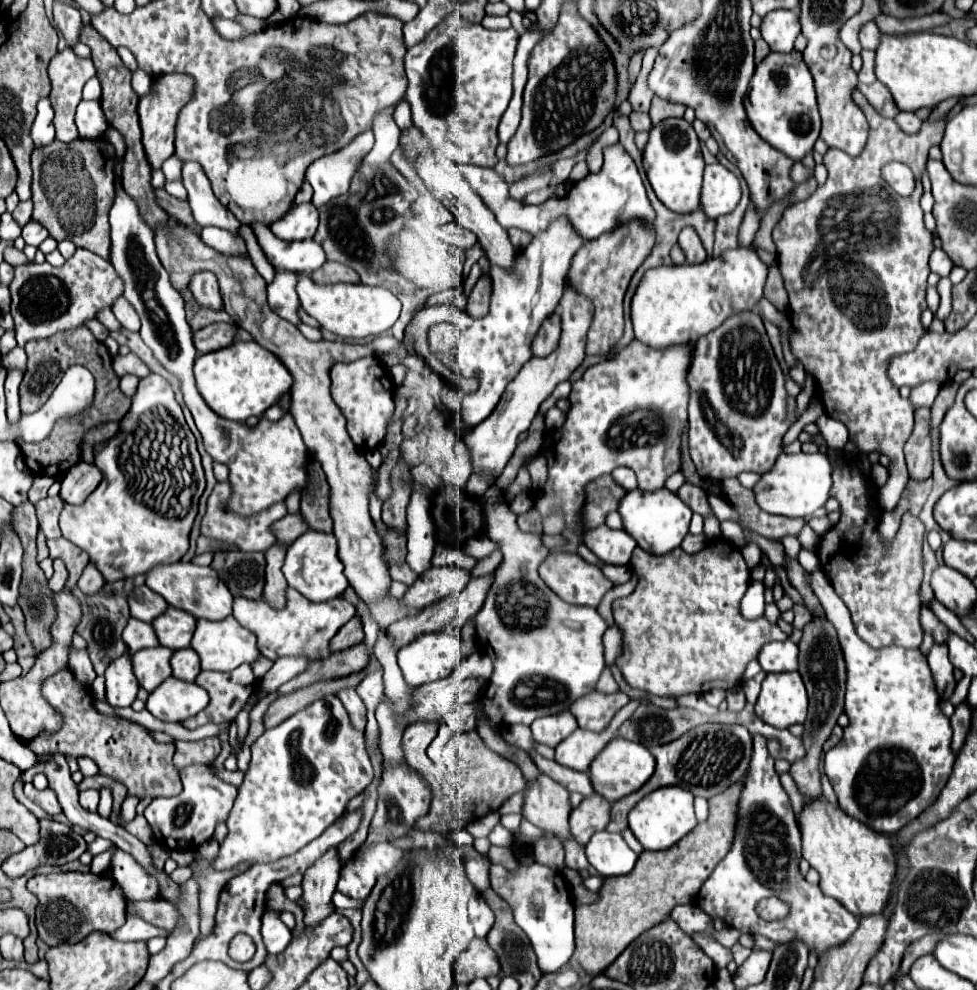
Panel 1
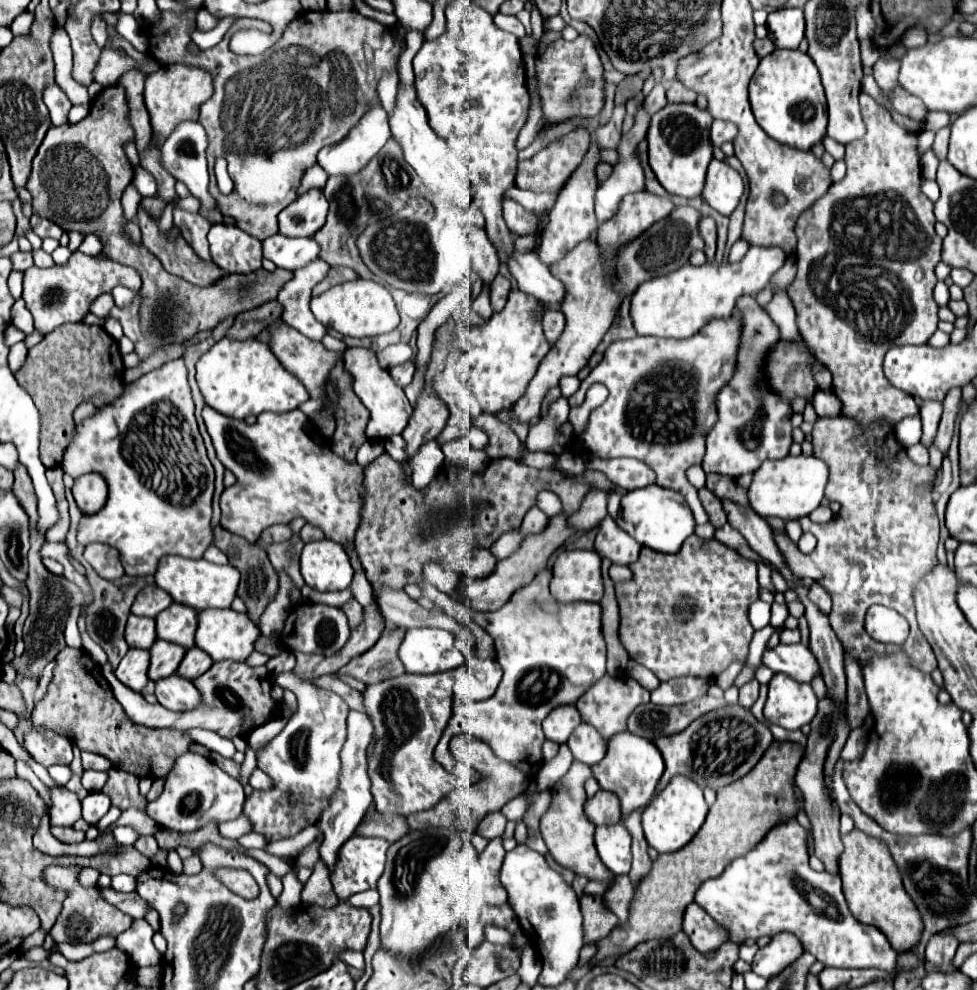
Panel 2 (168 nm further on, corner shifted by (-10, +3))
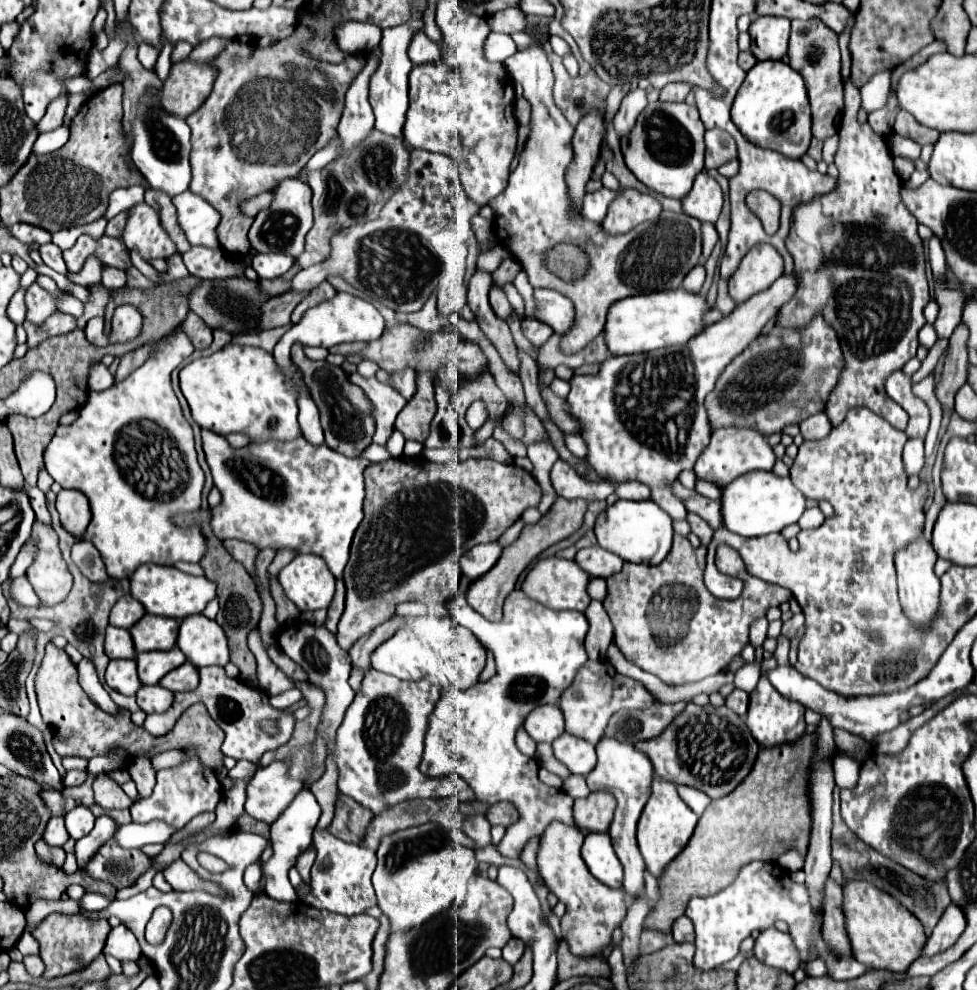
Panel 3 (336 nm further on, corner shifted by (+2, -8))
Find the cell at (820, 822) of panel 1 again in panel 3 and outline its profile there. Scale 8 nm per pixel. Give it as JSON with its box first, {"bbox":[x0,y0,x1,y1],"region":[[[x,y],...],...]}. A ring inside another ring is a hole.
{"bbox":[844,881,926,973],"region":[[[846,881],[844,883],[844,903],[846,915],[846,931],[852,943],[852,953],[860,963],[866,963],[874,969],[888,969],[894,973],[906,971],[908,965],[920,957],[920,951],[926,943],[924,929],[904,905],[900,905],[888,893],[880,893],[880,889],[864,883],[864,881]]]}

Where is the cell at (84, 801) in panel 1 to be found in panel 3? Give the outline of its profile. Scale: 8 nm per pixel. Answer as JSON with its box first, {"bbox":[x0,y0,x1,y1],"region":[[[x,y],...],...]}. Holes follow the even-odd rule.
{"bbox":[66,805,96,839],"region":[[[76,805],[72,811],[66,813],[66,829],[72,839],[80,839],[80,837],[88,835],[90,829],[94,827],[94,821],[96,821],[96,817],[92,815],[92,811],[86,805]]]}

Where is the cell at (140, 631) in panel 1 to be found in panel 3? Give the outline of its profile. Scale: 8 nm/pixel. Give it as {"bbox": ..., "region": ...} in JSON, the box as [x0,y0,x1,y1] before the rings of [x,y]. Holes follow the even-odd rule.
{"bbox":[104,627,136,659],"region":[[[108,627],[104,649],[110,659],[134,659],[136,657],[136,649],[132,645],[132,635],[128,633],[128,629]]]}

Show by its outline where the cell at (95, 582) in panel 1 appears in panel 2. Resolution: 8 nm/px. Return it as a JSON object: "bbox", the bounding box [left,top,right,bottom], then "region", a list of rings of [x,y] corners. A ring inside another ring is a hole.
{"bbox":[84,542,124,580],"region":[[[102,542],[88,544],[86,550],[84,550],[84,558],[106,580],[116,580],[116,578],[120,578],[124,574],[118,550],[112,548],[112,546],[108,546],[108,544],[102,544]]]}

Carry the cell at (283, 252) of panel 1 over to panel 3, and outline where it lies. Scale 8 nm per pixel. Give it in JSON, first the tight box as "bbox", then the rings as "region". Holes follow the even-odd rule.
{"bbox":[252,253,294,279],"region":[[[254,253],[252,269],[260,279],[274,279],[284,275],[294,265],[294,259],[284,253]]]}

